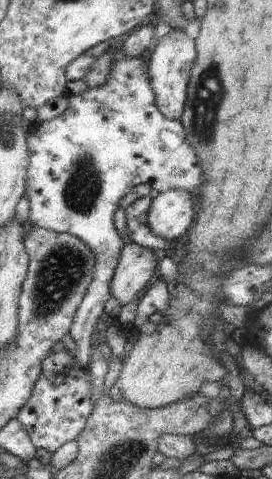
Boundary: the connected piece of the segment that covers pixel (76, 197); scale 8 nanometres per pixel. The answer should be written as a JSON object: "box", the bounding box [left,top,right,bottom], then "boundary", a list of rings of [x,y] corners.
{"box":[25,41,206,368],"boundary":[[[120,41],[113,45],[110,53],[114,57],[110,81],[104,87],[87,88],[77,95],[69,94],[68,111],[56,119],[33,126],[28,137],[30,167],[25,192],[30,209],[28,222],[32,226],[79,237],[96,255],[96,277],[88,287],[70,331],[78,347],[76,357],[85,368],[92,359],[92,335],[100,317],[104,315],[106,301],[110,299],[112,279],[125,245],[115,226],[115,215],[120,207],[118,201],[136,185],[145,182],[159,193],[174,189],[196,193],[206,183],[202,165],[198,165],[200,159],[190,147],[185,125],[180,120],[168,119],[156,105],[156,94],[150,79],[151,57],[128,57],[121,50]]]}

